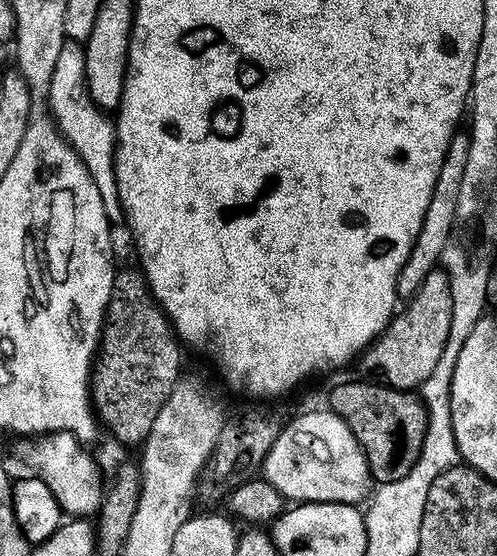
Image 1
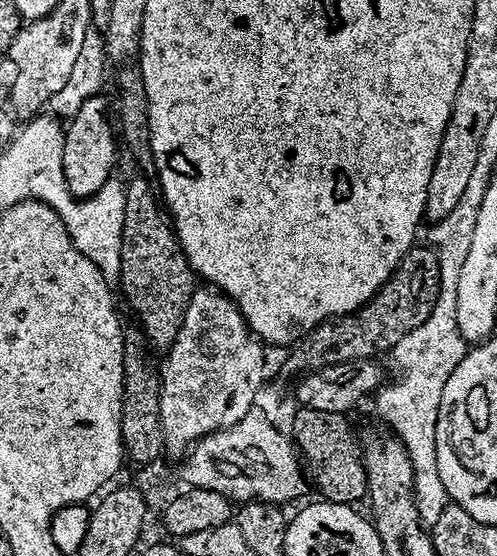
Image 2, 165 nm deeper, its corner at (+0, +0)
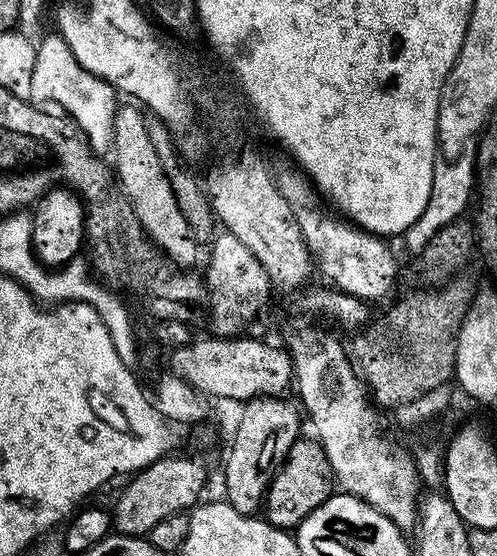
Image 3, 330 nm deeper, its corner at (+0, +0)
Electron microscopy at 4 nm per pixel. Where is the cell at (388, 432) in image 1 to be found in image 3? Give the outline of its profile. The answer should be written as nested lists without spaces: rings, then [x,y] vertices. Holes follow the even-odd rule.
[[[301,438],[290,446],[288,456],[280,465],[276,477],[264,496],[262,505],[263,519],[275,528],[295,530],[318,506],[322,506],[334,494],[334,477],[332,467],[326,458],[324,448],[315,439]]]

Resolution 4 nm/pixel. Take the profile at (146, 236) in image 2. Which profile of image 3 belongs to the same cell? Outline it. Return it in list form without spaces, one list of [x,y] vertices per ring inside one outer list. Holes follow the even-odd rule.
[[[124,102],[113,114],[113,136],[111,151],[116,152],[114,172],[118,177],[120,191],[130,202],[134,214],[138,214],[138,222],[146,230],[152,243],[177,266],[192,266],[196,260],[198,245],[185,215],[178,210],[177,199],[171,189],[170,182],[162,172],[154,147],[150,146],[149,135],[146,134],[143,121],[144,112],[135,103]]]

